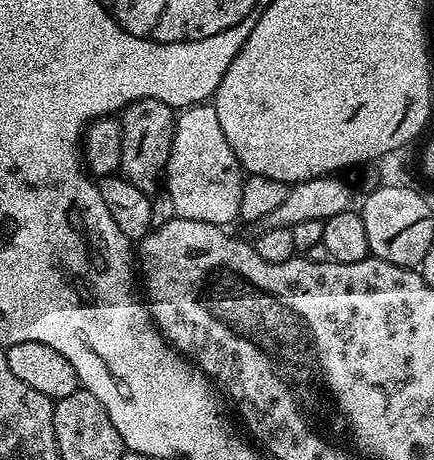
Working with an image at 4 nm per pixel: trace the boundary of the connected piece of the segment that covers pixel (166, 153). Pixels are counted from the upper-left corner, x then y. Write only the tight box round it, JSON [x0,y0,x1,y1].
[121,99,176,197]

